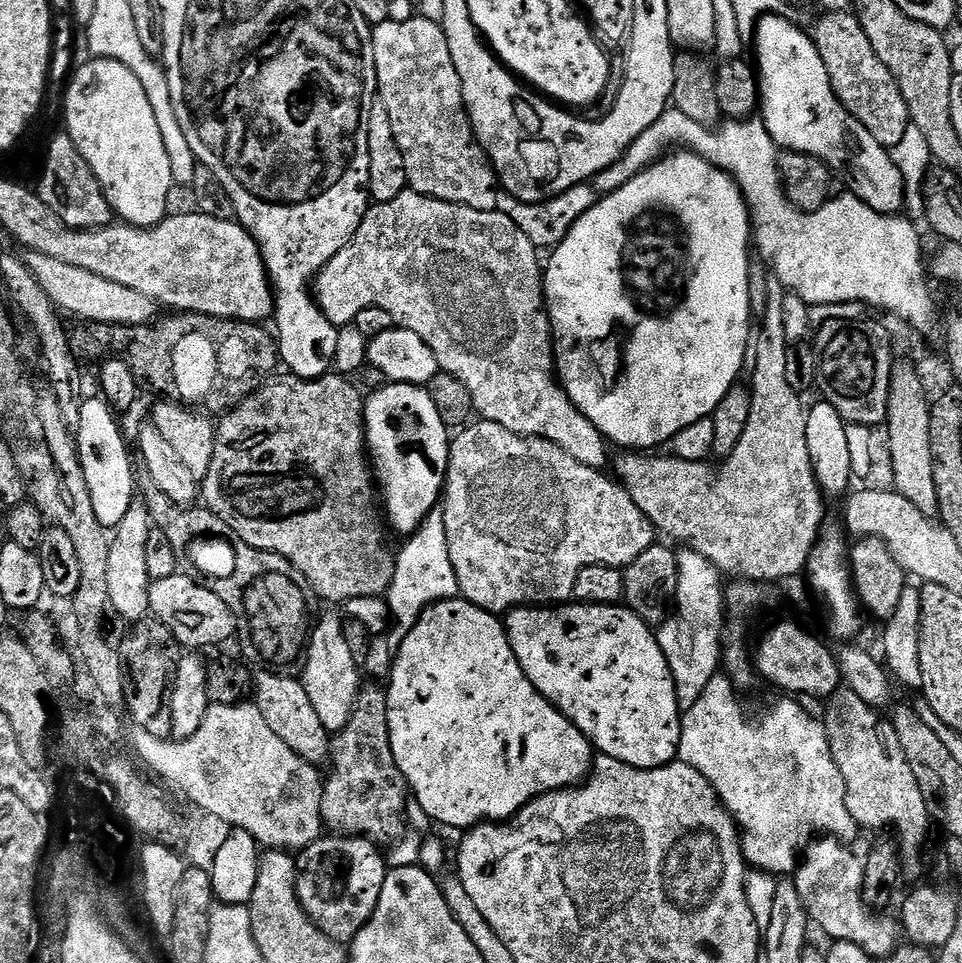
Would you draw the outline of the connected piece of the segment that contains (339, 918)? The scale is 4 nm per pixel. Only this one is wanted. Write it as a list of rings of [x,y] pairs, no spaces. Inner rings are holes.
[[[328,834],[299,853],[296,893],[306,914],[327,936],[351,942],[374,914],[388,874],[381,849],[371,840]]]

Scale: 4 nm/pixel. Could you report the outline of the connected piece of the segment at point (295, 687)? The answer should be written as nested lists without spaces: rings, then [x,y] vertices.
[[[257,671],[254,676],[254,703],[256,709],[266,718],[270,730],[294,750],[306,762],[320,766],[329,759],[332,750],[332,736],[322,726],[322,718],[318,718],[314,706],[310,703],[310,694],[306,694],[303,683],[292,674],[282,672]]]

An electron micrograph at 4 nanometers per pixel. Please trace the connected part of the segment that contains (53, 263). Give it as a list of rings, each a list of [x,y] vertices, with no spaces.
[[[28,252],[26,259],[34,278],[42,282],[42,290],[46,290],[61,313],[81,316],[80,320],[84,322],[139,326],[147,325],[157,315],[156,301],[146,298],[146,294],[138,294],[138,290],[118,286],[118,282],[110,282],[106,278],[98,278],[98,274],[82,270],[82,266],[70,266],[70,262],[58,262],[58,258],[37,252]]]

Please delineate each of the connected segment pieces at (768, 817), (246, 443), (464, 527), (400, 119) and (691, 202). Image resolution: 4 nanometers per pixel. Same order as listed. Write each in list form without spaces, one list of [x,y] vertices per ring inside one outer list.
[[[718,674],[710,678],[702,698],[694,702],[690,711],[683,713],[678,760],[698,770],[698,774],[710,782],[720,803],[735,818],[745,861],[753,869],[780,878],[783,872],[796,872],[802,853],[817,834],[848,842],[858,832],[858,825],[850,810],[846,810],[846,782],[842,770],[838,770],[838,762],[834,762],[823,723],[800,705],[803,703],[792,698],[780,698],[784,700],[773,706],[772,713],[765,720],[755,720],[748,716],[739,695],[741,693],[728,675]]]
[[[325,374],[319,376],[317,380],[273,379],[263,388],[259,388],[254,395],[245,397],[229,411],[221,419],[225,420],[216,424],[214,458],[210,458],[210,470],[202,481],[202,504],[234,530],[265,528],[266,531],[272,532],[275,528],[281,528],[282,531],[288,532],[288,548],[281,547],[280,556],[286,558],[303,574],[304,581],[308,583],[309,589],[315,595],[317,592],[322,599],[333,600],[334,603],[344,606],[354,598],[383,597],[387,593],[396,569],[396,552],[388,545],[389,533],[386,531],[386,520],[382,515],[381,505],[378,503],[378,488],[374,483],[373,469],[370,467],[370,452],[366,444],[364,448],[364,400],[360,397],[361,389],[355,383],[352,385],[350,381],[332,375]]]
[[[477,419],[459,429],[448,450],[448,478],[444,486],[442,511],[446,522],[446,542],[450,546],[450,562],[454,562],[460,596],[493,614],[507,614],[513,608],[525,606],[559,606],[573,599],[574,582],[578,582],[578,574],[586,566],[605,564],[623,570],[633,564],[654,542],[654,529],[642,510],[638,510],[623,484],[611,475],[608,477],[604,474],[599,468],[591,468],[570,458],[570,454],[566,454],[562,446],[554,446],[554,442],[533,436],[519,436],[506,430],[506,426],[498,426],[489,420]]]
[[[419,14],[413,15],[410,22],[388,19],[373,27],[372,41],[378,98],[386,102],[386,114],[390,114],[390,126],[394,126],[394,138],[406,162],[408,188],[435,200],[445,200],[483,212],[497,211],[496,203],[502,192],[498,187],[496,170],[484,153],[483,146],[476,140],[464,105],[462,82],[458,78],[443,27],[437,21],[426,20]]]
[[[676,150],[664,157],[656,164],[651,166],[644,172],[639,172],[634,178],[630,178],[630,182],[626,182],[626,186],[622,186],[618,190],[603,195],[592,209],[586,211],[576,222],[574,222],[569,233],[559,245],[554,248],[551,253],[553,255],[546,260],[544,273],[544,303],[548,309],[548,320],[552,324],[552,351],[554,353],[554,371],[558,377],[558,383],[563,388],[565,394],[570,398],[570,402],[574,402],[574,406],[581,414],[598,429],[604,436],[605,440],[616,444],[620,450],[656,450],[659,444],[667,445],[682,430],[686,430],[686,426],[694,426],[694,422],[699,420],[707,420],[711,417],[715,408],[722,398],[726,397],[731,388],[737,387],[739,377],[741,378],[744,371],[743,355],[746,354],[746,342],[748,335],[754,330],[754,313],[750,302],[750,274],[748,273],[748,263],[750,252],[748,246],[753,243],[753,226],[752,213],[748,203],[744,198],[743,190],[737,184],[731,172],[723,172],[718,166],[714,166],[706,158],[702,158],[697,152],[691,150]]]

